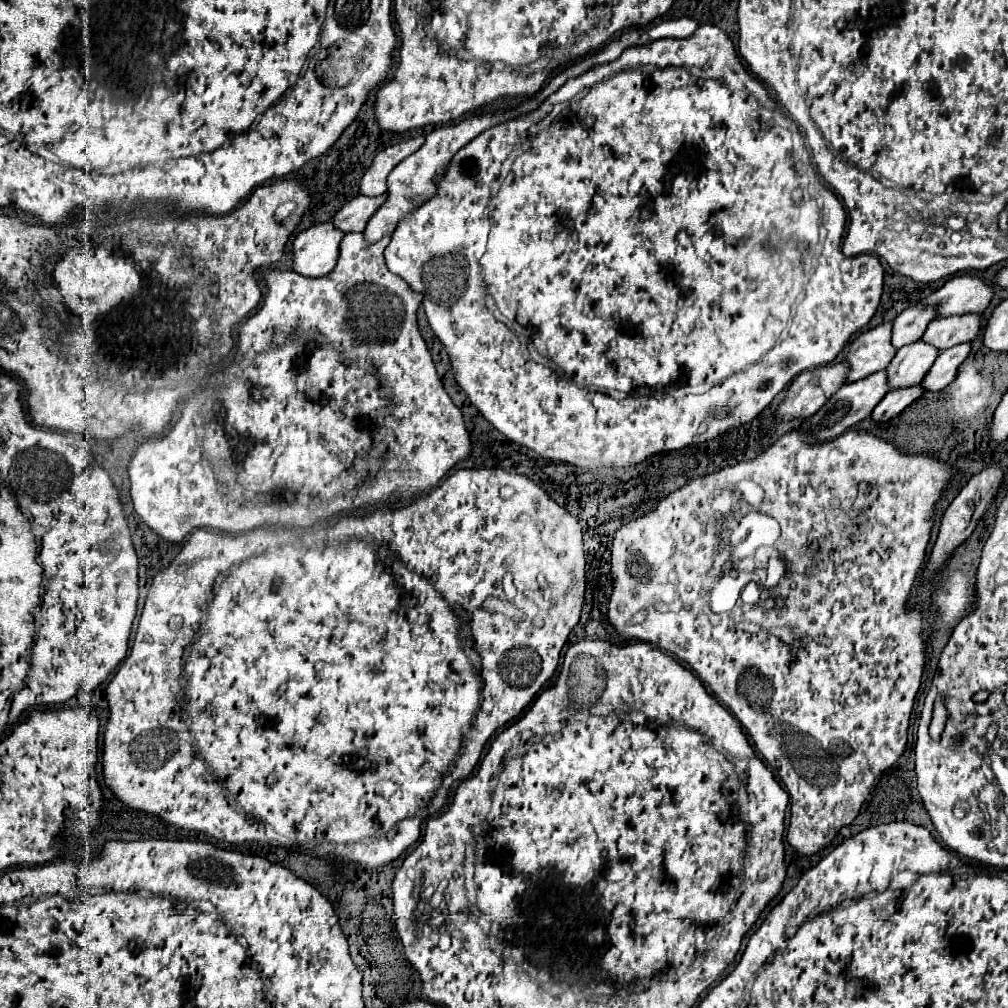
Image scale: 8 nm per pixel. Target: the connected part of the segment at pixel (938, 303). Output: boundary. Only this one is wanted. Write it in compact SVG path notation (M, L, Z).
M954 276L940 290L926 296L920 304L934 306L936 316L980 314L992 300L992 286L974 276Z

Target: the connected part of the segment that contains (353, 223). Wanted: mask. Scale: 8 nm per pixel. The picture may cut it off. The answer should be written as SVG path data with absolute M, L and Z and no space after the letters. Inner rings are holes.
M382 194L380 198L370 198L370 196L354 196L352 200L348 200L332 218L334 228L342 230L344 234L348 232L364 232L370 216L384 204L386 194Z

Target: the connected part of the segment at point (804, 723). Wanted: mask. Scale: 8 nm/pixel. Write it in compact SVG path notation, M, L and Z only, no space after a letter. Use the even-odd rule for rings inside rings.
M848 430L842 436L838 436L836 440L830 440L830 442L824 442L824 444L808 444L802 438L800 432L790 432L790 434L782 436L776 444L772 444L768 450L764 450L752 462L742 462L742 464L738 464L734 468L724 468L718 474L704 476L704 478L694 480L694 482L686 484L684 488L672 492L670 496L666 496L658 504L656 510L652 510L644 518L632 520L630 524L622 526L620 532L616 532L616 536L614 536L614 546L612 546L614 592L612 592L610 606L608 606L610 624L618 630L618 634L622 638L638 638L638 640L650 642L658 650L670 652L670 654L678 656L680 660L686 660L686 664L700 676L700 680L706 686L712 688L710 692L726 708L732 710L732 714L742 724L742 728L748 732L748 736L756 742L756 746L760 746L760 742L762 742L762 756L778 772L780 780L784 782L784 786L786 786L786 790L790 794L792 818L790 818L790 824L788 824L788 830L786 830L786 840L800 854L816 854L826 844L830 844L834 840L834 836L840 832L840 828L848 826L858 816L862 802L870 794L872 780L880 772L890 768L902 756L902 752L906 748L914 696L916 696L916 692L920 688L922 668L924 668L924 642L920 640L920 632L922 632L920 616L922 616L922 612L920 610L908 610L908 600L910 600L910 592L912 592L912 586L914 586L914 580L916 580L916 572L918 572L918 568L922 566L922 562L926 558L928 534L930 534L930 528L932 528L932 508L934 508L936 500L940 500L940 494L942 494L942 490L944 490L944 486L946 486L946 482L950 478L950 470L952 468L948 464L942 464L942 462L938 462L934 458L902 456L892 444L888 444L888 442L876 438L876 436L856 432L856 430ZM698 482L704 482L704 488L700 492L702 494L700 502L698 502ZM860 482L868 482L872 486L878 486L878 498L868 508L864 508L864 516L854 518L850 514L850 510L852 510L852 504L854 504L854 500L858 496ZM747 514L754 515L750 531L751 539L755 534L759 533L759 548L754 548L753 557L755 557L755 552L757 556L758 550L760 552L761 549L762 562L768 563L768 559L772 557L784 558L784 562L788 562L790 570L796 570L800 574L789 573L789 578L783 578L778 583L780 592L787 595L787 602L782 601L779 606L775 602L774 605L762 604L761 602L750 605L738 602L730 612L720 614L720 624L730 622L730 624L734 624L732 628L713 626L704 604L706 604L706 588L711 590L713 586L710 576L718 577L723 573L718 564L720 534L725 537L730 536L731 532ZM810 544L818 544L818 550L816 550L814 556L810 556L806 552L806 546L810 546ZM775 605L776 608L779 607L777 617L775 617L775 614L770 615L772 610L776 610ZM782 626L794 628L796 640L802 642L802 644L796 644L800 648L794 650L792 646L784 644L780 638L776 638L774 634L770 634L768 631L770 628ZM860 770L864 770L864 780L856 782L856 776L858 776Z

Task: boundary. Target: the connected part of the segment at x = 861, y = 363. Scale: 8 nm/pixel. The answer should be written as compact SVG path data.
M884 322L876 328L860 332L852 340L844 356L844 362L848 362L850 366L846 384L866 378L878 370L884 370L890 364L892 356L896 354L896 350L890 344L890 336L892 336L892 322Z

